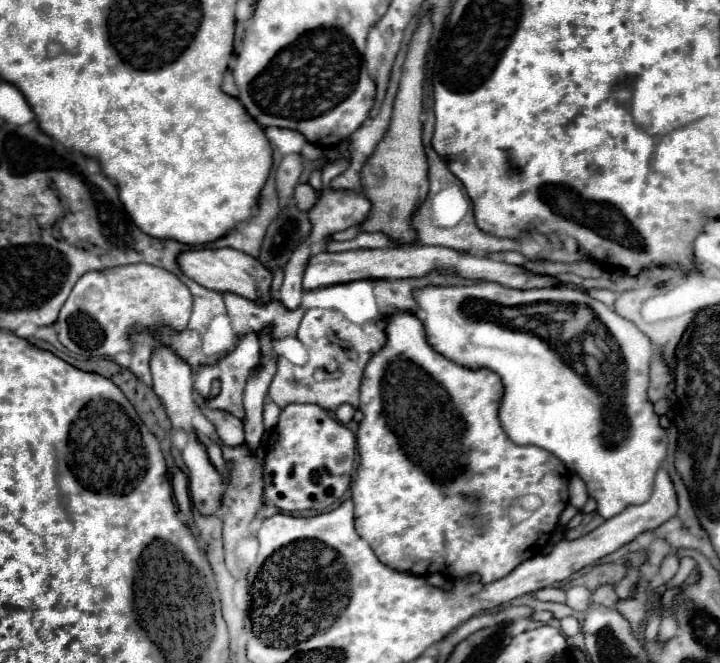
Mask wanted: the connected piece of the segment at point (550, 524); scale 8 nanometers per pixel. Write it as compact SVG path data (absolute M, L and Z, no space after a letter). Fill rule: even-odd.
M394 313L386 323L386 335L388 335L388 341L386 341L384 349L380 349L380 353L376 353L368 361L368 365L364 369L364 377L362 377L362 387L360 387L360 411L364 407L364 421L360 423L360 429L356 435L360 465L358 465L354 483L352 483L356 531L372 547L376 557L382 563L392 565L394 569L408 571L414 575L442 573L448 579L478 573L484 583L498 581L498 579L506 577L516 565L520 565L528 557L534 557L536 553L540 553L540 549L554 535L558 517L564 511L564 507L568 505L568 469L560 459L556 459L552 453L548 453L540 447L522 447L522 445L516 445L514 441L510 441L510 437L504 433L504 429L498 421L498 405L502 399L502 381L494 371L468 369L468 367L462 367L462 365L446 359L438 351L434 351L424 335L424 323L416 315ZM522 495L538 495L542 499L542 505L528 519L524 519L520 523L512 523L510 507Z

